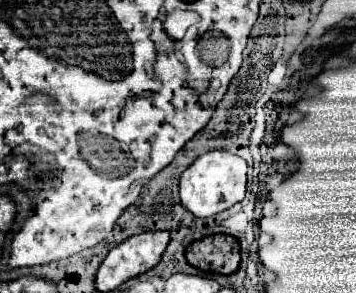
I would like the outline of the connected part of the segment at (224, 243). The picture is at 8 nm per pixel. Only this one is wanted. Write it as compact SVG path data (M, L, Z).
M212 234L186 248L186 262L204 272L232 274L240 266L240 244L232 236Z

